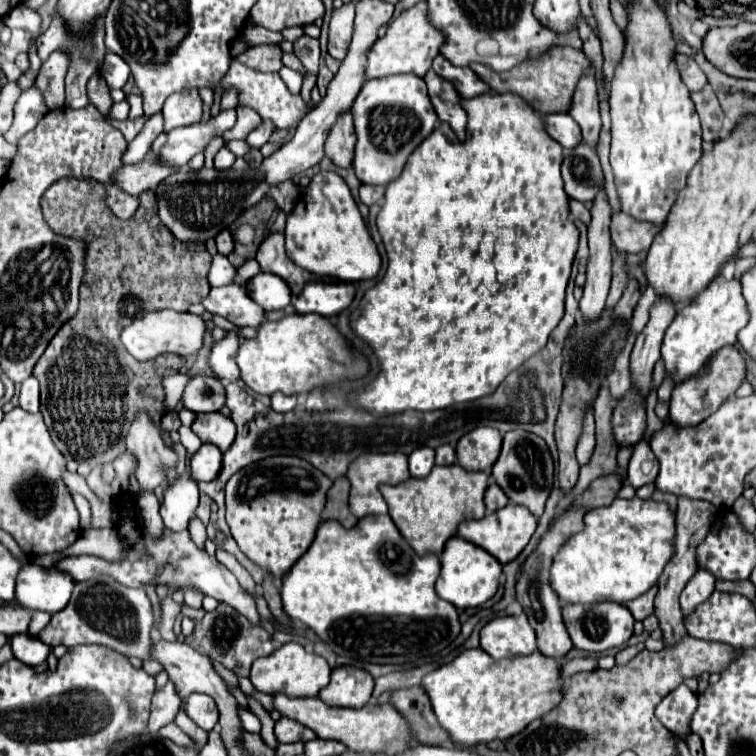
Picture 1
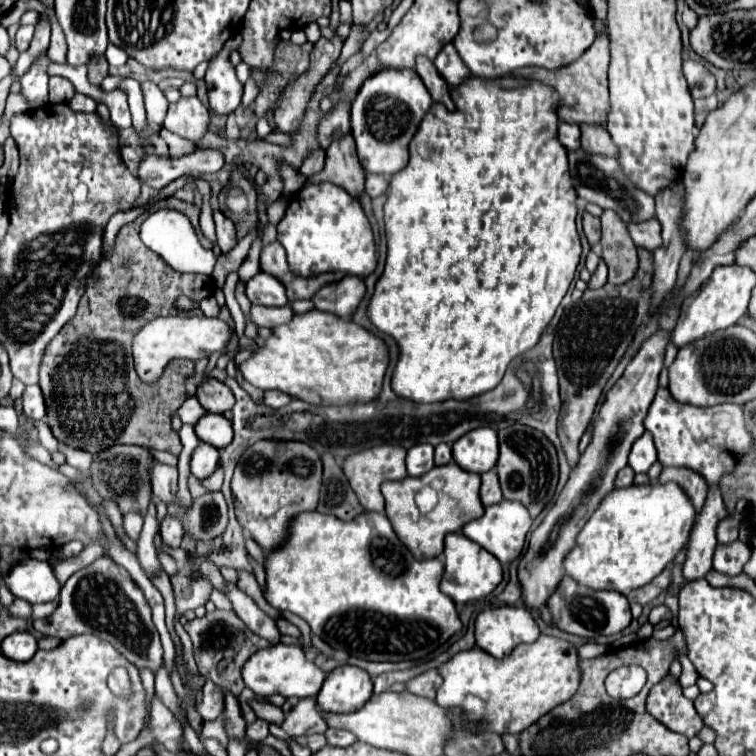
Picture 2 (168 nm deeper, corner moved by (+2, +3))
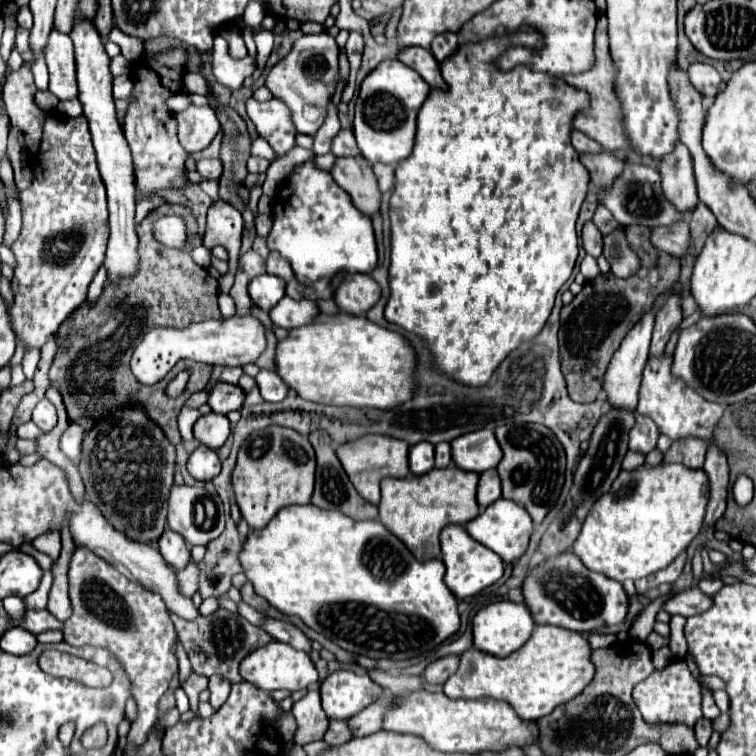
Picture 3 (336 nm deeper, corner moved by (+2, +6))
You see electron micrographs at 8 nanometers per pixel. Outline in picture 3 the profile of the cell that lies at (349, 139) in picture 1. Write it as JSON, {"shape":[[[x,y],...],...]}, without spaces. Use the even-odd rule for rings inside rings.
{"shape":[[[338,158],[332,176],[336,184],[346,190],[352,198],[352,204],[366,216],[372,216],[380,210],[380,190],[372,166],[362,158]]]}

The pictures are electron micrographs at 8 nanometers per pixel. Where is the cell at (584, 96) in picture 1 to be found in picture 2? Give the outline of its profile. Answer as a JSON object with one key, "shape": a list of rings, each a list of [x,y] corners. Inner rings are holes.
{"shape":[[[580,125],[582,129],[582,149],[590,151],[590,155],[606,155],[616,157],[616,147],[610,139],[610,133],[604,125]]]}

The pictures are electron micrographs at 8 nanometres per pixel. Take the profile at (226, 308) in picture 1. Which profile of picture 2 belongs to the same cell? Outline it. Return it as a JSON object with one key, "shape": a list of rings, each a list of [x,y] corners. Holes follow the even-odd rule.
{"shape":[[[250,305],[250,321],[258,327],[276,327],[292,317],[292,309],[286,307],[264,307],[264,305]]]}

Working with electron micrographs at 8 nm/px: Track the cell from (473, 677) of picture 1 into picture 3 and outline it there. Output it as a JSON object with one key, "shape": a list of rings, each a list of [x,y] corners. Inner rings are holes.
{"shape":[[[536,626],[530,640],[504,658],[480,650],[466,650],[458,672],[448,678],[442,690],[448,698],[504,700],[524,720],[538,720],[578,696],[592,682],[596,668],[590,656],[592,648],[582,634],[558,626]]]}

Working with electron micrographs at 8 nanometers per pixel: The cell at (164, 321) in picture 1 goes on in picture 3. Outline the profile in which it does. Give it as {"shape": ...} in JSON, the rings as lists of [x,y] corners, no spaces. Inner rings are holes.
{"shape":[[[232,316],[226,320],[204,320],[188,328],[154,328],[136,346],[132,354],[132,372],[142,384],[160,382],[180,358],[192,358],[206,364],[246,366],[254,364],[266,350],[266,326],[254,316]]]}

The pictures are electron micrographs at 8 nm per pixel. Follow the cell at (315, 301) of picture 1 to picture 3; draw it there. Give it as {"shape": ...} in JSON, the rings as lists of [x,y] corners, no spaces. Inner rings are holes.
{"shape":[[[350,274],[336,290],[334,300],[344,312],[364,316],[380,300],[380,294],[380,286],[370,274]]]}

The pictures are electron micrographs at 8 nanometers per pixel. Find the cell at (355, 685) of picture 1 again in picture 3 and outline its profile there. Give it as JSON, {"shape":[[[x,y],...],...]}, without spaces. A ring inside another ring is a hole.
{"shape":[[[340,670],[330,674],[322,686],[322,708],[328,718],[348,720],[370,706],[382,696],[382,686],[370,680],[368,674],[358,674],[352,670]]]}

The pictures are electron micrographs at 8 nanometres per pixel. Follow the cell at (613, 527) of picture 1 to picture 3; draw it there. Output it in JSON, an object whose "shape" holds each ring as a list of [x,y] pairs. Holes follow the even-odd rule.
{"shape":[[[642,464],[632,470],[622,470],[612,488],[594,502],[590,508],[582,532],[576,538],[572,550],[584,562],[586,568],[602,572],[612,580],[624,582],[628,578],[638,580],[666,568],[688,544],[696,538],[704,524],[704,514],[710,498],[708,476],[702,468],[686,468],[684,464]]]}

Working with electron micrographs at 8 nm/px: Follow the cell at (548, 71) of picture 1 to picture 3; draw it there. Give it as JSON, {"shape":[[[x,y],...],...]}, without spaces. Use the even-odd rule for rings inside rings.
{"shape":[[[600,14],[598,18],[598,28],[596,28],[596,64],[592,70],[576,74],[576,76],[562,76],[568,84],[572,84],[574,88],[586,90],[590,94],[590,108],[582,110],[576,120],[574,120],[574,128],[584,132],[586,136],[590,136],[592,140],[600,142],[606,150],[626,150],[630,148],[630,140],[626,136],[624,120],[622,120],[622,110],[620,110],[620,100],[616,96],[614,90],[614,76],[616,74],[616,66],[612,62],[610,50],[608,50],[608,34],[606,34],[606,16]]]}

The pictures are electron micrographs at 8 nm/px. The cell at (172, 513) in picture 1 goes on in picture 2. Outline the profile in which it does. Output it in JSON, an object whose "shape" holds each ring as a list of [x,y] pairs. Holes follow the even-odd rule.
{"shape":[[[168,513],[168,515],[162,519],[162,525],[160,525],[162,541],[168,543],[170,547],[180,547],[180,543],[182,543],[182,533],[184,533],[184,529],[182,529],[180,519]]]}

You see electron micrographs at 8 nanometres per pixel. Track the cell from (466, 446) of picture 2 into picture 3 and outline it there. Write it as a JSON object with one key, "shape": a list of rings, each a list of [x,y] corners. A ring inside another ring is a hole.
{"shape":[[[476,430],[458,436],[458,440],[450,442],[452,460],[458,468],[470,472],[484,472],[496,468],[502,460],[502,450],[498,448],[496,436],[492,430]]]}

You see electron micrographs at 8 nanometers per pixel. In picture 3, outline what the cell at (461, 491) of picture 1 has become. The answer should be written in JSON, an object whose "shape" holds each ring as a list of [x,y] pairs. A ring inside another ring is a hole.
{"shape":[[[456,466],[448,468],[432,468],[424,476],[406,476],[406,478],[384,478],[382,480],[382,500],[380,508],[380,522],[398,536],[406,548],[418,560],[432,560],[440,558],[440,530],[446,524],[466,524],[478,516],[476,504],[476,486],[478,474],[466,472]]]}

